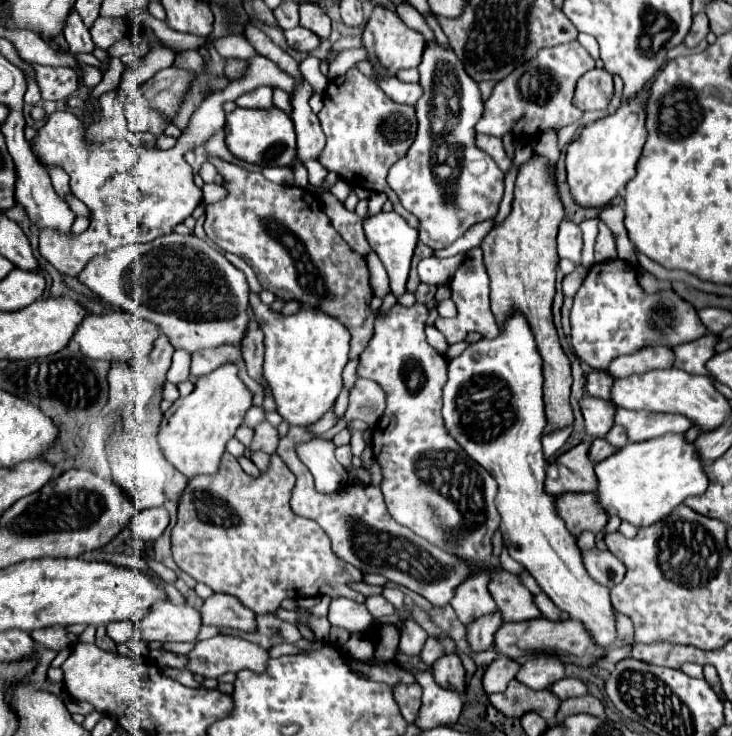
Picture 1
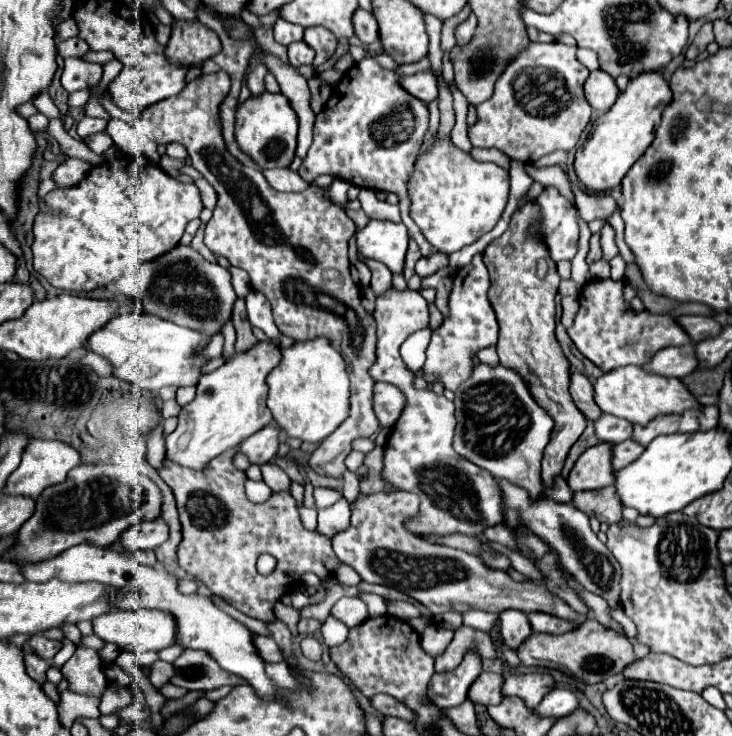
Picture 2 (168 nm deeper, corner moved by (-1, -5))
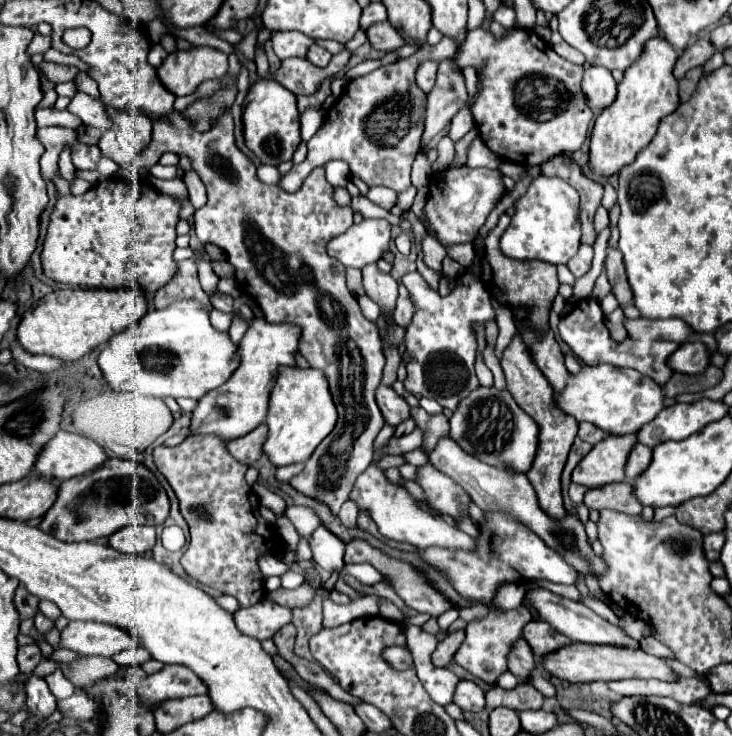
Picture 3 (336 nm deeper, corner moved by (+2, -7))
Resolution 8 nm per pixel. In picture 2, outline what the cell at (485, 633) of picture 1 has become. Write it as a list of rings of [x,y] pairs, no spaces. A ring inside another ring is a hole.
[[[466,654],[462,664],[450,672],[434,674],[428,682],[428,696],[440,708],[454,708],[466,700],[470,684],[480,676],[482,662],[478,654]]]

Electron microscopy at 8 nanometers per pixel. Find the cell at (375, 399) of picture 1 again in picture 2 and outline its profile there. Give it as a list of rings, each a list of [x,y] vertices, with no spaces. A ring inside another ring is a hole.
[[[376,382],[374,406],[376,406],[376,416],[380,418],[380,424],[384,428],[390,428],[400,418],[404,406],[406,406],[406,396],[392,384]]]

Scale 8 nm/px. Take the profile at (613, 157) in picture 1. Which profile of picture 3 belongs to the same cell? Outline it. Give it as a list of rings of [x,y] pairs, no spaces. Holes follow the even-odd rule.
[[[661,38],[649,40],[643,54],[633,66],[625,70],[619,94],[611,106],[607,106],[593,124],[589,138],[589,166],[605,178],[617,174],[623,166],[631,164],[637,154],[653,140],[657,124],[661,118],[671,114],[679,106],[677,80],[673,76],[673,66],[677,52]]]

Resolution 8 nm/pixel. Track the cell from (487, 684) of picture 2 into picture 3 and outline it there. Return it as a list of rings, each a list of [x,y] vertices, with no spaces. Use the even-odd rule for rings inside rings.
[[[461,680],[455,690],[455,704],[463,712],[481,712],[485,710],[485,690],[473,680]]]

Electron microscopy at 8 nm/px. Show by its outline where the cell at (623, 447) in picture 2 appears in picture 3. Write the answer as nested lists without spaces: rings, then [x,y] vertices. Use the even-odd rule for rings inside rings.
[[[635,444],[625,464],[625,478],[627,480],[637,478],[649,466],[649,462],[651,462],[651,448],[645,444]]]

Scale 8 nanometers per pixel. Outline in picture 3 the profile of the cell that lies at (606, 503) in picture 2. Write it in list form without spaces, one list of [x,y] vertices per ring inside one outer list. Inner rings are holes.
[[[615,482],[601,488],[593,488],[585,494],[583,504],[589,510],[615,510],[625,514],[641,514],[643,506],[635,500],[633,488],[629,482]],[[625,484],[625,486],[623,486]]]

